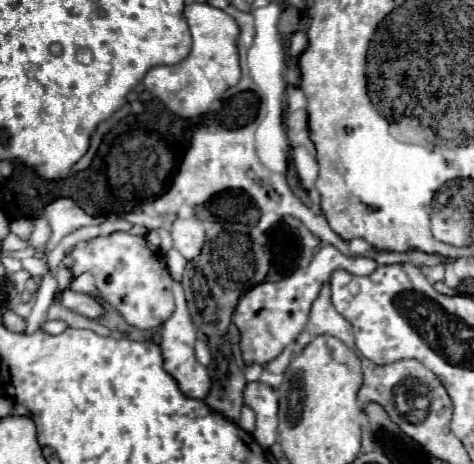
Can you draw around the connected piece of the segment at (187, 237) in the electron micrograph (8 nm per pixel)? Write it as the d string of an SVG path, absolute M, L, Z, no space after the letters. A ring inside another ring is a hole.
M176 218L172 224L172 240L174 248L186 258L196 258L198 250L202 250L202 242L206 240L204 224L198 218Z

